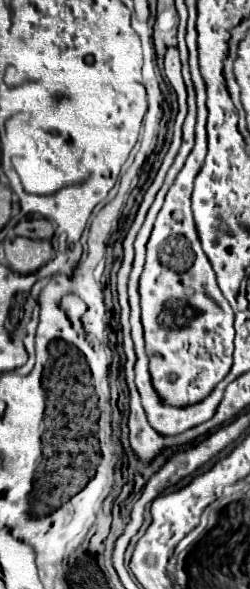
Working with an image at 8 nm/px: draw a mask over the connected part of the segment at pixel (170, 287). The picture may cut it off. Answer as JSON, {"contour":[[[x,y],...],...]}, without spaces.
{"contour":[[[196,20],[188,22],[188,34],[186,34],[186,44],[190,52],[190,72],[192,80],[196,86],[196,102],[198,102],[198,122],[196,122],[196,146],[186,158],[184,168],[176,176],[174,184],[170,186],[164,206],[158,212],[152,236],[148,240],[148,252],[146,252],[146,264],[144,272],[140,276],[140,304],[142,304],[142,324],[144,324],[144,340],[146,340],[146,352],[150,358],[150,374],[154,380],[154,388],[158,396],[174,406],[186,406],[204,400],[212,388],[230,372],[232,366],[232,350],[234,350],[234,312],[228,304],[228,300],[222,296],[218,284],[216,284],[216,274],[210,266],[210,260],[206,258],[200,242],[198,242],[198,232],[194,226],[194,216],[190,208],[190,194],[194,188],[194,178],[198,176],[198,170],[202,168],[202,162],[206,158],[206,118],[208,118],[208,108],[206,108],[206,82],[200,74],[200,64],[198,64],[198,30],[194,26]]]}

